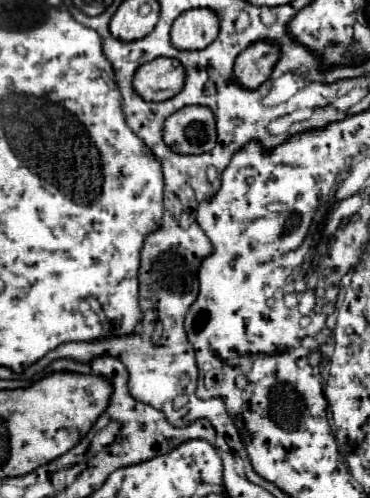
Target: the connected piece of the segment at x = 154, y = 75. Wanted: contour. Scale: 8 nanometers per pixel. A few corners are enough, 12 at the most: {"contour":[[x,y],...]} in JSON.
{"contour":[[173,58],[137,68],[133,90],[163,102],[183,88],[185,72]]}

